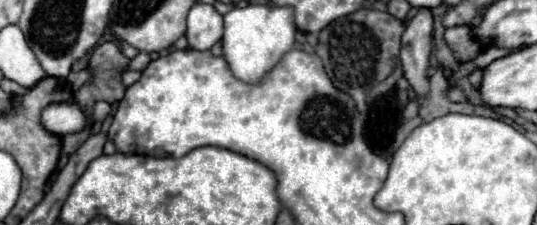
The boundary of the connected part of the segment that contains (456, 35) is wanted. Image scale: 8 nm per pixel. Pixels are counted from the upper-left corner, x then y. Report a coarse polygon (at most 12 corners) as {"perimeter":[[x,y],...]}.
{"perimeter":[[468,26],[448,28],[444,38],[462,62],[482,50]]}

